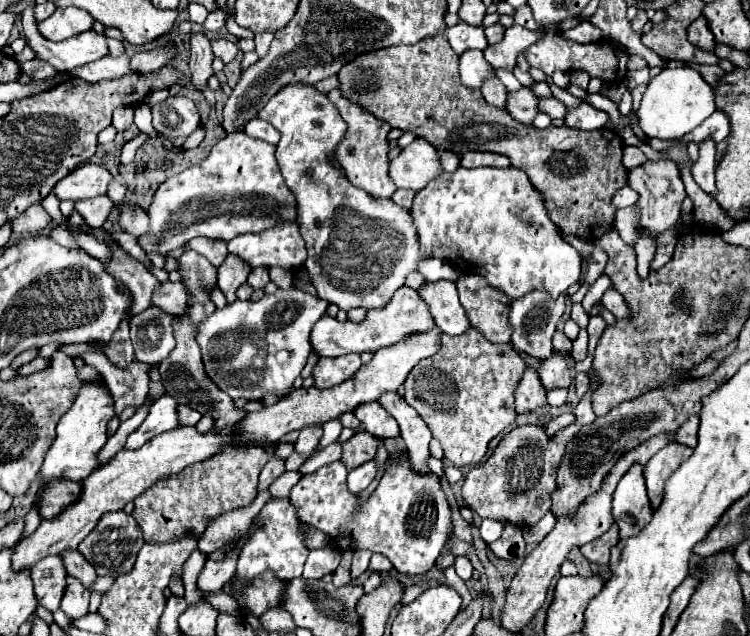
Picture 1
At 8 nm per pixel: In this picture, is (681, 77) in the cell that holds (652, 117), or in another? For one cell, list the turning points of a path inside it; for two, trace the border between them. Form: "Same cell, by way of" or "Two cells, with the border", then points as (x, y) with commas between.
Same cell, by way of (672, 97)

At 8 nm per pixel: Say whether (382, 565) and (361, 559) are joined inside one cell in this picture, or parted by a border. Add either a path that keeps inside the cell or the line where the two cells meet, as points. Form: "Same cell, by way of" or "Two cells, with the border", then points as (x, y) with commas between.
Two cells, with the border (352, 579), (359, 578), (361, 574), (365, 573), (365, 570), (369, 568), (369, 564), (371, 563), (373, 553)

